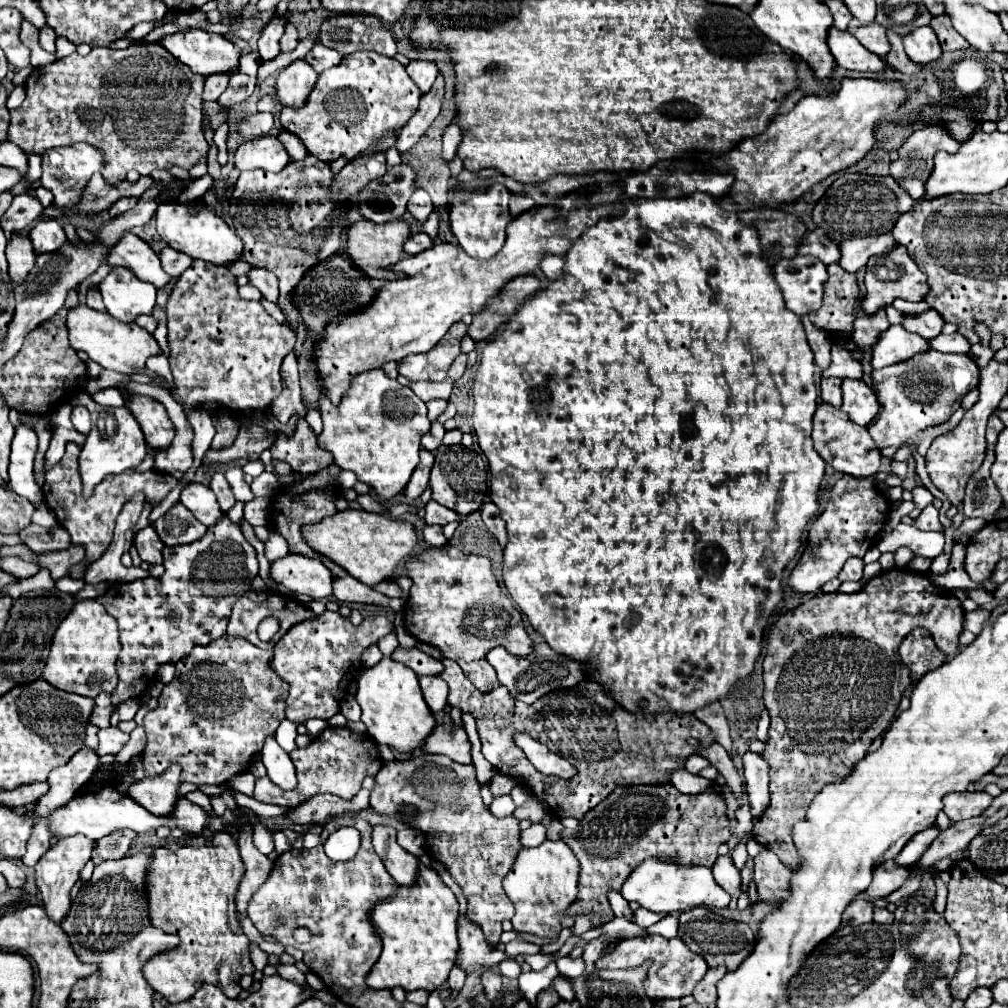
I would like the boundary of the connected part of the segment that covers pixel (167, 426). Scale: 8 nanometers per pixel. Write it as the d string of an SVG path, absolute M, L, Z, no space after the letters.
M130 396L126 408L138 420L146 442L154 450L166 450L174 440L174 424L166 414L162 402L148 396Z

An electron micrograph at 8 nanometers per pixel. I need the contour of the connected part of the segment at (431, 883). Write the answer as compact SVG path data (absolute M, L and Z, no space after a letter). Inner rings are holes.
M420 866L420 878L412 888L398 888L392 900L384 900L372 910L372 924L382 938L382 954L376 966L366 976L370 988L404 988L406 992L440 988L456 958L456 916L458 900L442 882L436 870Z

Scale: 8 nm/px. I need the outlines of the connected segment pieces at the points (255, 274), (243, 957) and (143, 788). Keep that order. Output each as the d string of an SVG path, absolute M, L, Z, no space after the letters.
M252 268L248 272L248 284L256 286L260 290L260 294L270 300L270 302L278 302L278 278L262 268Z
M216 834L214 836L214 848L204 846L202 838L192 838L176 852L170 852L166 848L156 848L154 858L150 864L150 874L146 878L146 890L150 900L150 920L156 928L178 934L180 944L174 950L162 952L156 958L152 958L144 966L144 978L148 984L162 994L168 1002L186 1002L186 998L192 998L196 990L200 990L204 984L216 984L226 996L238 998L242 992L240 978L254 974L254 964L250 960L250 940L242 934L236 922L236 902L234 894L238 892L238 882L242 880L242 858L238 850L238 842L230 834Z
M170 766L156 778L142 778L140 782L134 782L130 786L130 796L152 814L160 816L172 814L180 798L178 794L180 774L182 774L180 766Z

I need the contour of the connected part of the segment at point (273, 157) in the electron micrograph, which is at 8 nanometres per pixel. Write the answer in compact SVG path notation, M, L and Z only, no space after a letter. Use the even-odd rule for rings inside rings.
M260 136L238 146L234 164L240 170L264 168L268 172L280 172L290 162L284 146L276 136Z

